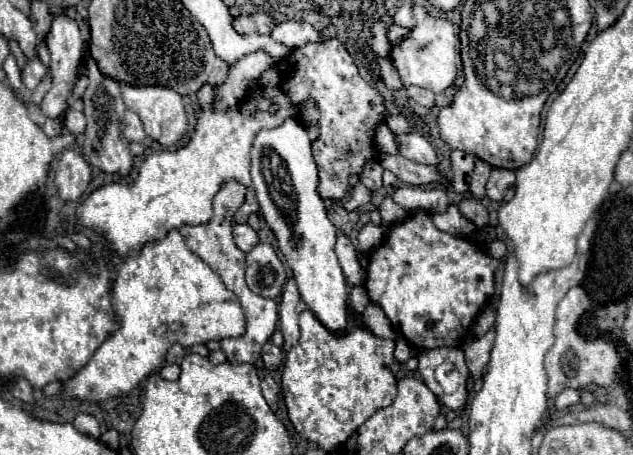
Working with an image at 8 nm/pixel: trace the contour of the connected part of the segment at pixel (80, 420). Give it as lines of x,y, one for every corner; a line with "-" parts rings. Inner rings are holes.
78,414
76,416
76,428
92,438
100,438
100,430
98,430
98,422
94,416
90,414

